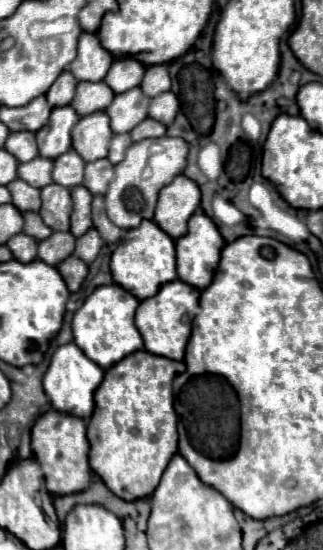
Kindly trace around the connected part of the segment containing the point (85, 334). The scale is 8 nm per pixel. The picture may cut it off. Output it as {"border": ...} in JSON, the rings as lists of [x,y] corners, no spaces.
{"border":[[[118,284],[110,286],[98,286],[82,304],[80,310],[76,310],[74,320],[72,320],[72,332],[74,332],[74,342],[96,360],[102,368],[110,368],[124,356],[142,350],[144,342],[142,336],[134,324],[134,312],[138,308],[138,298],[134,298],[128,290],[120,288]]]}

